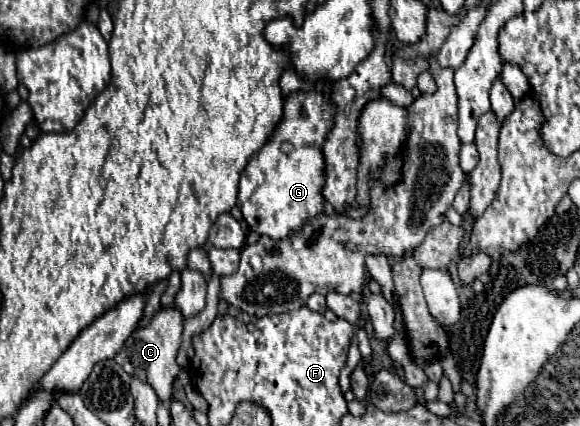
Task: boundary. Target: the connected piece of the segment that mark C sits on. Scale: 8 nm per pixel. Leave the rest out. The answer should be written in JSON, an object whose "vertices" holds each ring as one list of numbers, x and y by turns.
{"vertices":[[174,303,166,305,166,307,160,307,152,319,148,321,148,325,136,329,128,341,124,343,124,347,120,349,120,353,116,353,114,361,124,367,126,373,130,375,138,375,140,379,148,381,158,399,170,399,172,397,172,385,181,368,176,365,176,353,180,349,180,341,182,341,182,313,178,313,178,309,174,309]]}

